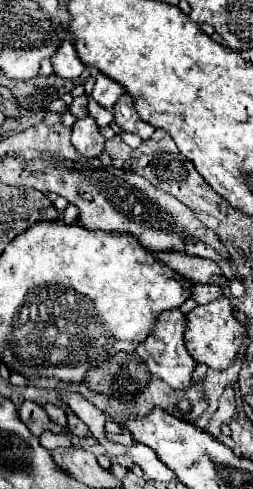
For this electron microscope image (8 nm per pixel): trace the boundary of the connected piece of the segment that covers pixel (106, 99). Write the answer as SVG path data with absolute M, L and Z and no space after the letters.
M99 73L91 97L93 97L99 105L111 109L123 93L125 93L125 87L123 87L123 85L117 85L117 81L113 81L111 77L105 77L103 73Z

